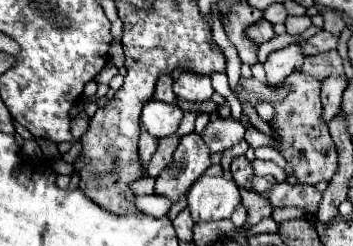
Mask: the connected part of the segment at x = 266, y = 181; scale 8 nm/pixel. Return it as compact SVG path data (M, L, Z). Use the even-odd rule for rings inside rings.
M266 175L266 177L254 177L254 191L258 193L266 193L272 189L272 185L276 183L276 179L272 175Z

